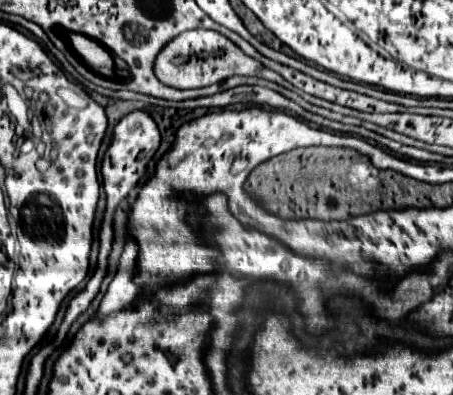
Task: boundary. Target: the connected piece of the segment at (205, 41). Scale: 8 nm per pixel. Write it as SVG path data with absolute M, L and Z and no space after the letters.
M187 30L187 32L181 32L179 36L175 36L157 54L155 64L153 64L153 74L165 86L181 88L181 90L219 84L219 82L223 82L223 80L227 80L229 76L235 76L235 74L267 78L267 80L273 80L277 84L293 90L293 86L285 78L281 78L277 72L265 68L261 62L247 56L239 46L235 46L229 38L225 38L223 34L219 34L215 30Z

